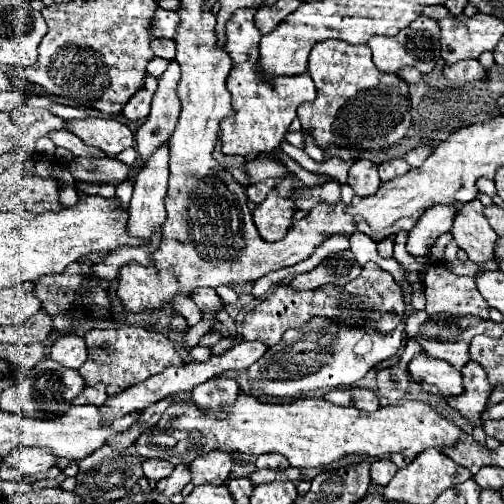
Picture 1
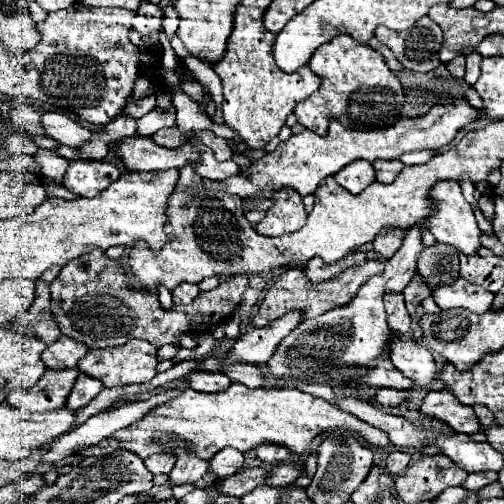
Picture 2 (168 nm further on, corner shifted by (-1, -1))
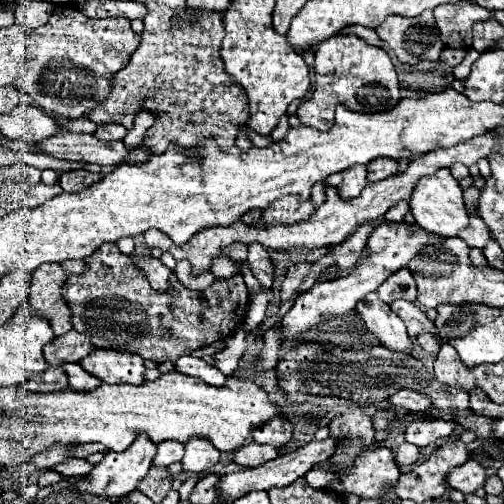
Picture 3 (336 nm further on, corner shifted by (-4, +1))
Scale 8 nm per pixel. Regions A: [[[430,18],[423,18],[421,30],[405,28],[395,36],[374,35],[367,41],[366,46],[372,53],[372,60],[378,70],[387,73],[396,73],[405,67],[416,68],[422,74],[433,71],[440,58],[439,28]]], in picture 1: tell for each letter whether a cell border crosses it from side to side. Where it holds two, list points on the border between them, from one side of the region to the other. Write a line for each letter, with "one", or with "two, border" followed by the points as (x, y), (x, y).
A: one

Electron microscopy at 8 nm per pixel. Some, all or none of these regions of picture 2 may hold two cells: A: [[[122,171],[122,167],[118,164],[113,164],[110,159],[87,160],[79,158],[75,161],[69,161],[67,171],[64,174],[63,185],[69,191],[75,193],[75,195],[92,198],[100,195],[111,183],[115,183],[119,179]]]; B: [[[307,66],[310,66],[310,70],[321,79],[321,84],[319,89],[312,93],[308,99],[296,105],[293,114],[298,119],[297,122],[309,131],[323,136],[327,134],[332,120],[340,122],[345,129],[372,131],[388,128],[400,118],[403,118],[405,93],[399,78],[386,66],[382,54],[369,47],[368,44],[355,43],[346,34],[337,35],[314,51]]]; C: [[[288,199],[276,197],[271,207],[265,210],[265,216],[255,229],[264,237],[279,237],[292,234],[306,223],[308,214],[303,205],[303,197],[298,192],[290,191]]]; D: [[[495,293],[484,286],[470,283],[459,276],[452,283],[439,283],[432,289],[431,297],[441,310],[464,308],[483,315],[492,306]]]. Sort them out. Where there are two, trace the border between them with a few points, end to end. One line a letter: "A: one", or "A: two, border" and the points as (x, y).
A: one
B: one
C: one
D: one

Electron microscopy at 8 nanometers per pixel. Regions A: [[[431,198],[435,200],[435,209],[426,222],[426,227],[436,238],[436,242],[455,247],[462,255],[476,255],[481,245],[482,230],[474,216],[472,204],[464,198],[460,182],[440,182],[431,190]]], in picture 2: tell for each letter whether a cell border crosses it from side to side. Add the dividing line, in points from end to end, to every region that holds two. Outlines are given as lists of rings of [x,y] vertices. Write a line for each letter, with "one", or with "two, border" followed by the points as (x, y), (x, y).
A: one

